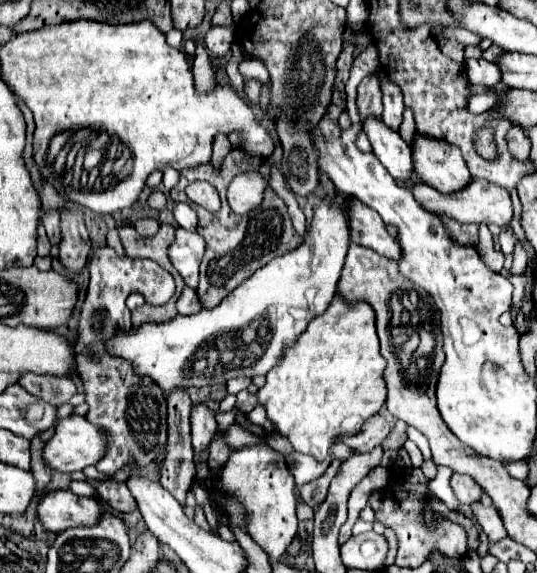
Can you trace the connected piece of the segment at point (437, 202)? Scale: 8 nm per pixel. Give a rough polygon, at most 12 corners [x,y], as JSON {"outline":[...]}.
{"outline":[[473,178],[455,194],[415,182],[415,200],[457,222],[507,226],[509,190]]}

